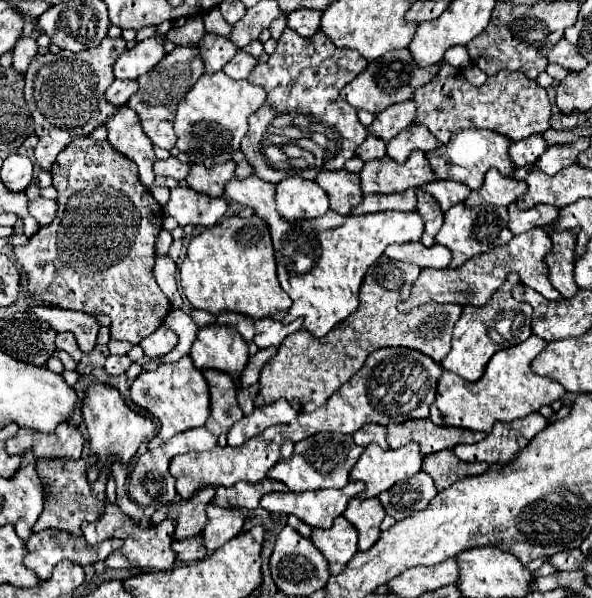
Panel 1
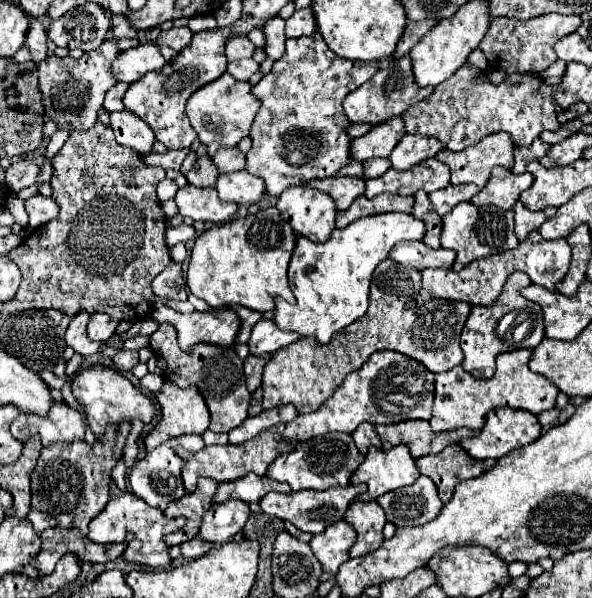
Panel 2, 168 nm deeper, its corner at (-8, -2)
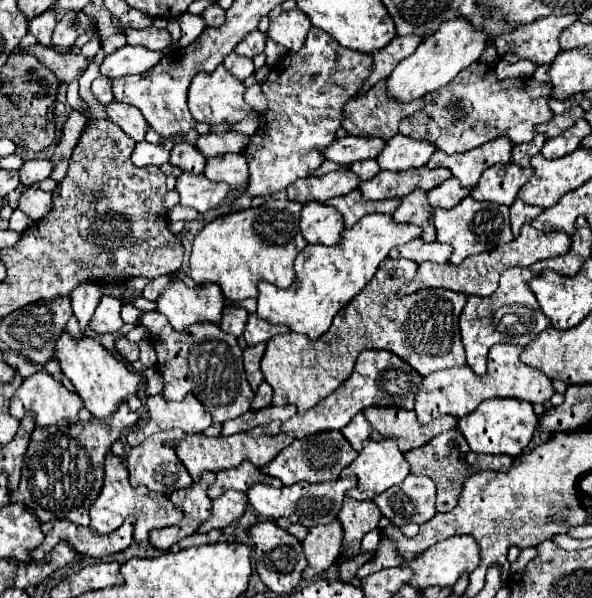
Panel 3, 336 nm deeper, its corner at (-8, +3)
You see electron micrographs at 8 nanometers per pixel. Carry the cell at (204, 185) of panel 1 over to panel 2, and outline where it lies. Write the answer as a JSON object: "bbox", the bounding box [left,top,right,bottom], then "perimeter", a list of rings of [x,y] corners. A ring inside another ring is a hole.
{"bbox":[185,155,217,187],"perimeter":[[[203,155],[195,161],[193,169],[185,175],[187,181],[195,187],[213,187],[215,181],[217,181],[217,167],[213,167],[213,161],[209,159],[209,155]]]}

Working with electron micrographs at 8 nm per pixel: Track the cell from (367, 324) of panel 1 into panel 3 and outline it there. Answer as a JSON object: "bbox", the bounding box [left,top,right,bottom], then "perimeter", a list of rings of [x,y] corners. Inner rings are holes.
{"bbox":[261,258,467,412],"perimeter":[[[385,258],[383,264],[377,268],[373,280],[365,286],[363,292],[357,294],[357,298],[353,298],[353,302],[349,302],[343,310],[339,310],[339,314],[337,314],[335,320],[333,320],[333,326],[331,326],[321,338],[317,338],[317,340],[309,340],[307,336],[297,334],[297,332],[287,332],[287,334],[277,334],[277,336],[273,336],[273,338],[267,342],[267,350],[265,350],[263,360],[261,360],[261,372],[263,372],[263,376],[265,376],[265,382],[269,382],[269,386],[273,388],[273,398],[271,398],[271,402],[273,402],[275,406],[295,404],[295,406],[299,408],[299,412],[305,412],[305,410],[313,408],[317,402],[321,402],[323,398],[327,398],[333,390],[339,388],[339,384],[343,384],[343,382],[349,378],[349,374],[353,372],[353,366],[355,366],[357,356],[359,356],[363,350],[371,350],[371,348],[377,348],[377,350],[389,350],[389,352],[401,356],[401,358],[403,358],[407,364],[411,364],[421,376],[427,376],[427,374],[437,372],[437,370],[443,370],[443,368],[465,366],[465,350],[463,350],[463,344],[461,344],[461,338],[459,338],[459,314],[463,312],[463,308],[465,308],[465,304],[467,304],[467,296],[465,296],[465,294],[459,294],[459,292],[451,292],[451,290],[439,290],[439,300],[437,300],[437,294],[433,294],[431,290],[419,290],[419,292],[415,292],[415,294],[409,294],[409,296],[399,298],[399,296],[397,296],[397,290],[399,290],[401,286],[405,286],[407,282],[411,282],[413,278],[415,278],[415,262],[411,262],[411,260],[403,260],[403,258],[395,258],[395,260],[393,260],[393,258]]]}

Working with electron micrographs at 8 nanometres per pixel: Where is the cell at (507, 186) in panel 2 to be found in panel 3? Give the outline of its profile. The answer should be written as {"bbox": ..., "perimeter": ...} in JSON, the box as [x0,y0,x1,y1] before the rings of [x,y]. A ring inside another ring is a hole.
{"bbox":[471,164,533,204],"perimeter":[[[495,164],[487,168],[479,184],[471,190],[475,200],[487,200],[495,204],[507,204],[517,198],[519,188],[533,176],[533,168],[519,168],[517,164]]]}

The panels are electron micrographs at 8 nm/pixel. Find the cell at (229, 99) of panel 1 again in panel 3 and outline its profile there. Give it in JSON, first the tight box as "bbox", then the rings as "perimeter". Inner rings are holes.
{"bbox":[187,66,251,126],"perimeter":[[[217,66],[217,70],[213,74],[197,74],[191,80],[189,100],[187,100],[189,110],[195,118],[195,122],[205,122],[209,126],[223,124],[223,122],[237,124],[251,112],[251,106],[243,100],[245,90],[247,88],[243,86],[243,82],[239,78],[233,78],[233,74],[229,74],[229,70],[225,70],[225,66]]]}

